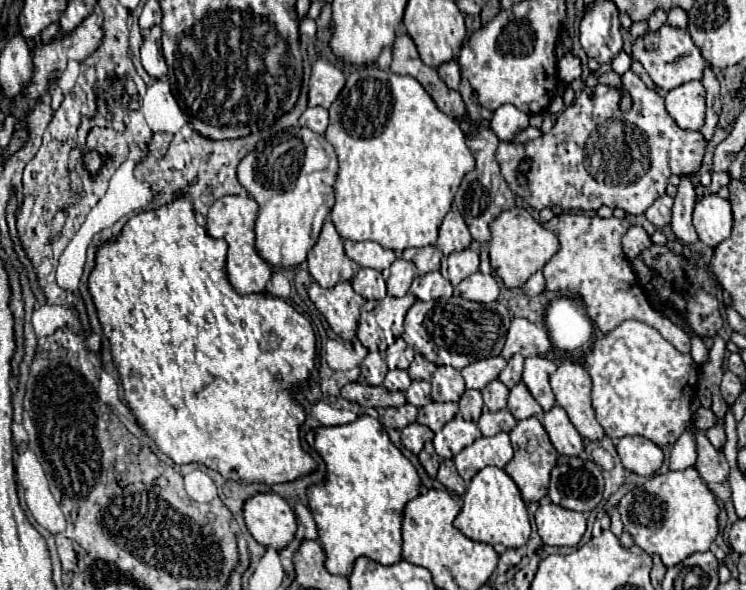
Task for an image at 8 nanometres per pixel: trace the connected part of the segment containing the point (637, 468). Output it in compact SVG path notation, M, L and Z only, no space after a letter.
M623 437L617 443L617 453L627 471L649 477L663 465L663 451L645 437Z

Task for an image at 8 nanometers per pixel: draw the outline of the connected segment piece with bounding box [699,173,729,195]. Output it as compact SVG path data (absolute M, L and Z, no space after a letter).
M713 173L711 177L713 177L711 185L709 185L707 189L699 189L701 195L705 195L705 193L715 193L715 191L719 191L721 187L725 187L725 185L729 183L729 175L727 175L727 173Z

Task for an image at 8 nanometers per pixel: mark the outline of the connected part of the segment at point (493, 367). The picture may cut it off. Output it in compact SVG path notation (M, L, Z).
M501 355L469 363L465 369L461 369L467 389L483 389L489 381L497 379L497 375L501 373L501 369L505 365L507 365L507 361Z

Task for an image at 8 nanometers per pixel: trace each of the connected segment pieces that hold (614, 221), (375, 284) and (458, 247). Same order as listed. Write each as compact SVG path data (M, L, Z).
M557 215L543 227L555 233L561 245L559 251L553 255L553 259L543 267L547 291L579 293L589 317L603 333L609 333L609 329L615 329L621 321L637 319L655 327L679 351L689 351L691 341L687 333L681 331L675 323L671 323L667 317L663 317L659 311L655 311L649 305L641 285L637 283L629 259L621 251L621 235L629 229L627 219L617 219L617 217L603 219L599 215L595 217Z
M359 269L351 279L351 285L363 299L383 299L387 295L383 275L375 269Z
M453 207L453 209L445 215L445 219L443 219L441 227L439 227L436 247L443 251L443 255L449 255L449 253L453 253L453 251L463 251L463 249L467 249L471 241L473 241L473 239L471 239L471 235L469 235L469 229L467 229L461 213Z

